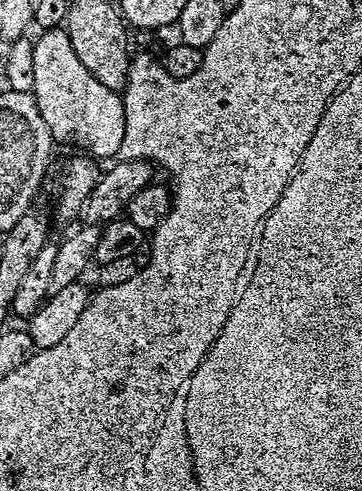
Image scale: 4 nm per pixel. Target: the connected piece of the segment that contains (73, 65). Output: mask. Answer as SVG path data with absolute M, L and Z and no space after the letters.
M62 27L42 31L34 39L32 96L56 143L71 144L96 159L114 159L121 151L126 129L122 95L109 90L91 75L77 57Z

